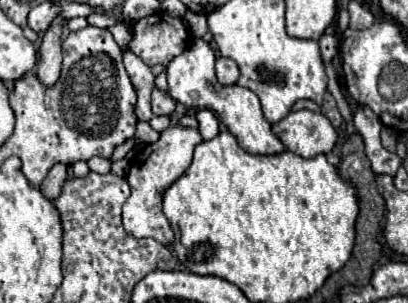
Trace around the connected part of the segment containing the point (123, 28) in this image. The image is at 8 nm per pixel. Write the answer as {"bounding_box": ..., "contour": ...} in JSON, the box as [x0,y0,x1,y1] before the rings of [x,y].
{"bounding_box":[108,23,132,49],"contour":[[[116,23],[116,25],[112,25],[112,27],[108,27],[108,31],[114,35],[114,39],[116,39],[116,43],[122,47],[122,49],[128,49],[128,43],[130,43],[130,39],[132,39],[132,35],[130,35],[130,29],[128,29],[128,25],[126,23]]]}

